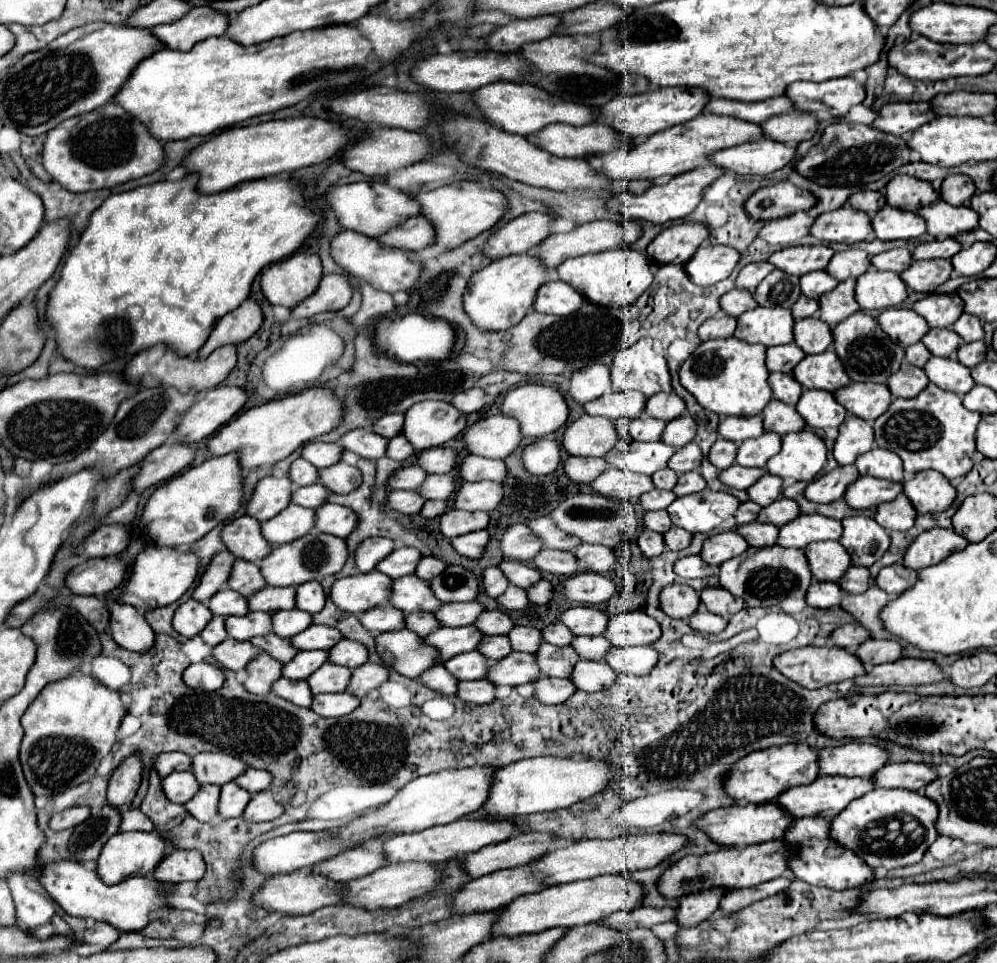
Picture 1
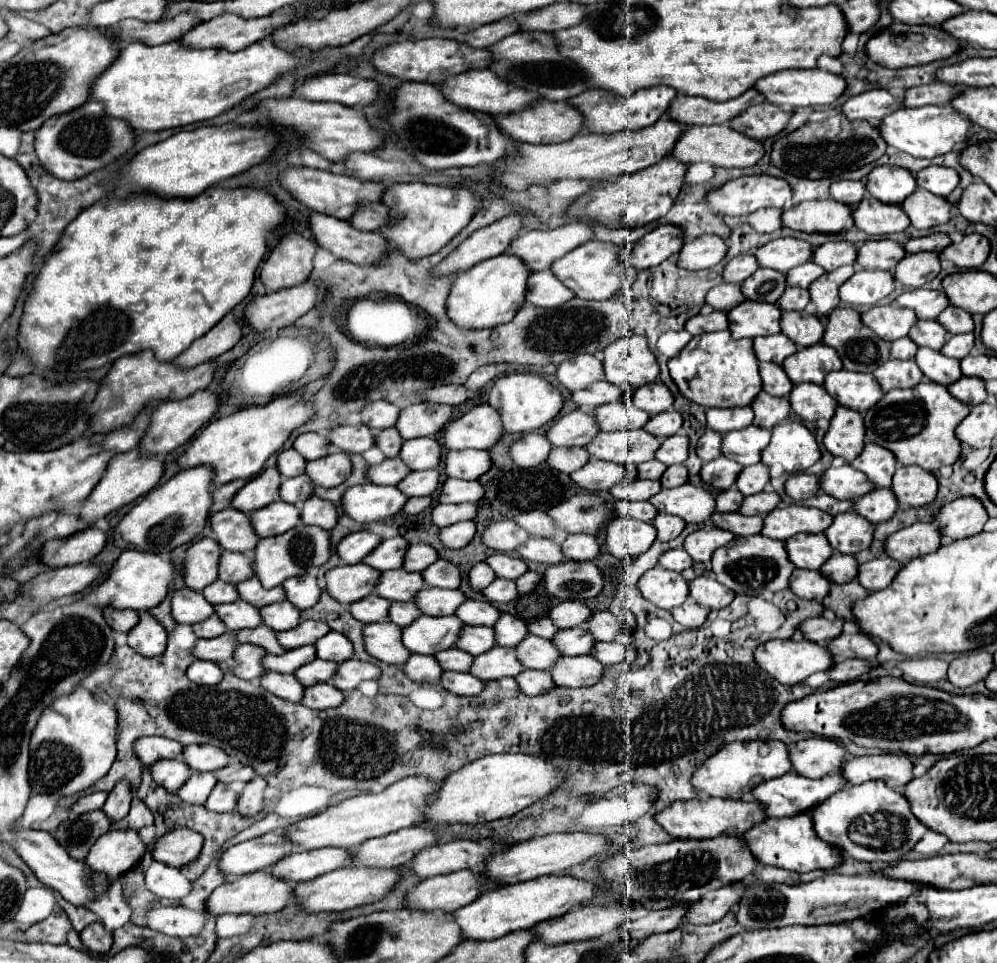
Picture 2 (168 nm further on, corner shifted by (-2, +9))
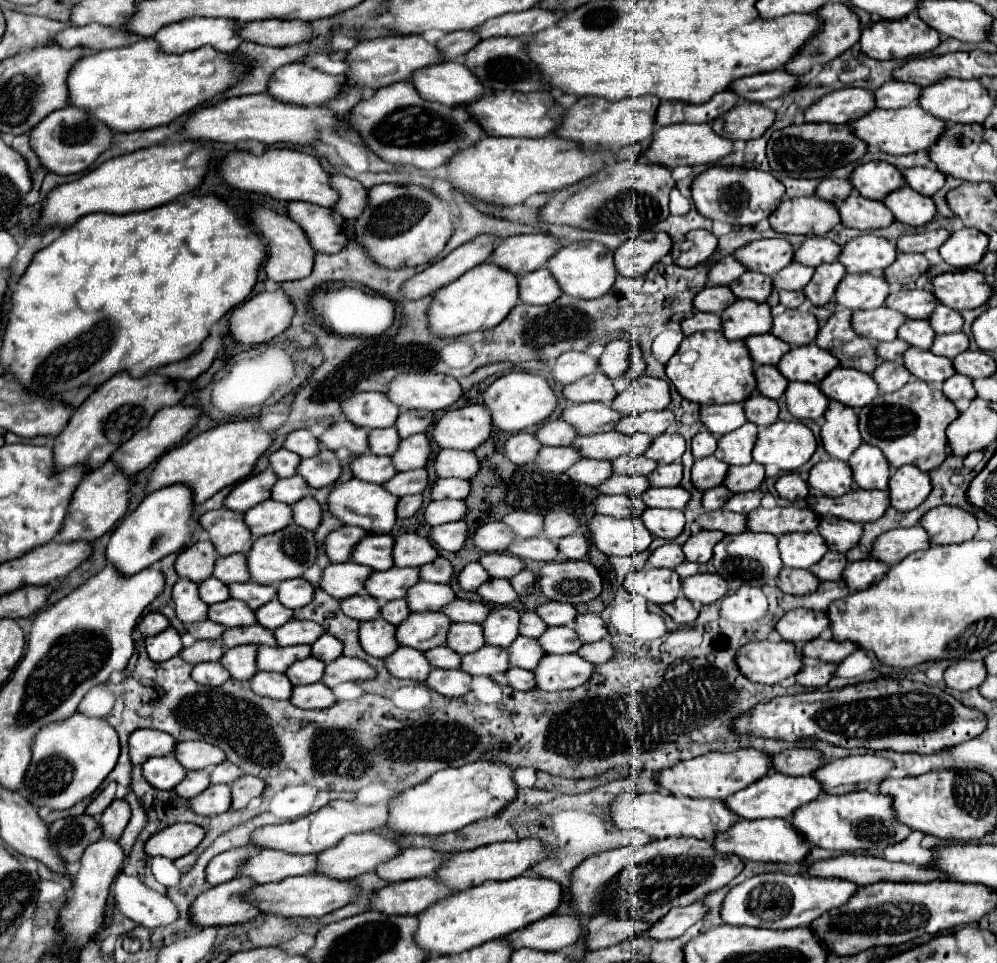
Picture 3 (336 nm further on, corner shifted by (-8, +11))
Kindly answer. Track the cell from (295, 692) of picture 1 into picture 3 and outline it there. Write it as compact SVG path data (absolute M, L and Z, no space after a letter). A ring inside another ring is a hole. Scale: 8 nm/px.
M257 672L249 684L257 696L265 696L273 700L289 700L293 690L289 678L279 672Z

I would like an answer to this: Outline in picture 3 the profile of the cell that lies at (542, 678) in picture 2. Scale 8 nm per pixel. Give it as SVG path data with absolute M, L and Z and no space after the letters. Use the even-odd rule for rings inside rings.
M509 668L505 672L507 680L509 680L509 686L515 688L515 690L533 690L535 688L535 676L533 672L529 670L523 670L523 668Z

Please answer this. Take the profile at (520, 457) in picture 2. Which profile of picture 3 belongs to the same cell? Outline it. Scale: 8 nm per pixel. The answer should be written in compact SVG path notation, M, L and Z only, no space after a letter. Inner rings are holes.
M519 432L519 434L513 434L505 442L505 456L513 464L529 464L529 462L535 460L539 448L541 448L541 444L539 444L539 440L533 434Z

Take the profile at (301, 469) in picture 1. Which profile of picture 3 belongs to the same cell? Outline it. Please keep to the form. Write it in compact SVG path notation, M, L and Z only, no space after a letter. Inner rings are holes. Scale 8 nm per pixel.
M279 448L277 452L273 452L269 456L269 466L277 474L277 478L289 478L289 476L295 474L295 470L299 466L299 460L301 458L297 454L293 454L285 448Z

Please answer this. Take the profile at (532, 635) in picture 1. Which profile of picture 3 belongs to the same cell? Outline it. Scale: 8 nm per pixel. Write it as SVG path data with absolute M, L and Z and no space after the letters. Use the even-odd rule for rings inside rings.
M507 606L493 608L481 628L487 644L509 648L509 644L519 636L519 612Z

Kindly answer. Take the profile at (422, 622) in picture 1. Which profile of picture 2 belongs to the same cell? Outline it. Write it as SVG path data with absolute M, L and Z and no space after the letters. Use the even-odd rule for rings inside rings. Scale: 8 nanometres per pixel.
M413 600L411 602L393 602L391 610L389 610L391 622L395 622L401 628L409 626L419 616L421 616L421 610L417 610L417 604Z

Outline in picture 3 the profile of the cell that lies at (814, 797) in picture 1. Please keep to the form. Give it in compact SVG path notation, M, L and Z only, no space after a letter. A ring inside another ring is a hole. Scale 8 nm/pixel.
M769 772L767 776L763 776L761 780L757 780L755 784L749 784L747 788L735 792L733 796L725 798L723 804L727 806L727 810L731 810L733 814L737 814L739 818L745 818L745 820L759 820L759 818L785 818L789 820L791 814L815 800L821 792L821 784L817 780L813 780L811 776L785 776L785 774L779 774L779 772ZM781 814L787 814L787 816L781 816Z

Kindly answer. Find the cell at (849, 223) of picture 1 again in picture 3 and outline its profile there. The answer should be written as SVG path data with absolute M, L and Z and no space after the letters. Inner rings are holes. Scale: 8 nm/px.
M817 196L783 200L783 204L779 204L779 208L769 216L771 228L781 234L797 232L805 236L821 236L839 222L837 208Z

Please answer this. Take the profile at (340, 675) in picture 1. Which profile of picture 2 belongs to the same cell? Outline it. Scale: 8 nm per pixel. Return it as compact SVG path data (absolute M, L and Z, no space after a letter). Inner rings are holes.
M315 658L313 662L301 666L295 672L295 676L297 676L297 680L303 686L313 686L313 684L319 684L319 682L331 682L333 674L337 672L337 666L339 664L335 664L335 662L327 662L327 660Z

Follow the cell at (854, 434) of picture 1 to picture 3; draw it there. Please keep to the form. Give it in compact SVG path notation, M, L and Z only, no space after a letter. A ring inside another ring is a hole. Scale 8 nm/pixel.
M829 402L825 424L821 426L821 442L831 458L847 462L851 452L861 444L857 414L839 402Z

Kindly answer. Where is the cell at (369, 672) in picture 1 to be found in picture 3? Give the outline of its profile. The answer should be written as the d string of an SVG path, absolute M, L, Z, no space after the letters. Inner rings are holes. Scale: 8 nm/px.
M339 656L337 660L329 662L325 666L325 674L323 674L323 684L329 688L335 688L341 682L353 680L353 682L361 682L361 680L369 680L375 676L375 670L359 658L347 658L347 656Z

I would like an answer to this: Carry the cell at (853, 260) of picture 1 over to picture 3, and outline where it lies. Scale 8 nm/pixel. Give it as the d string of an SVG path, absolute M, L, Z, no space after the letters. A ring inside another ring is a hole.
M809 238L795 250L795 262L815 268L821 262L835 262L839 258L839 252L841 246L829 238Z

